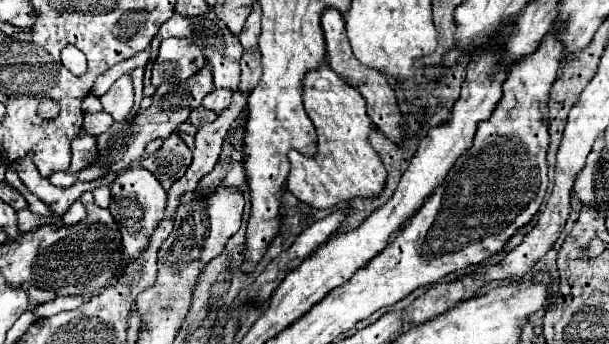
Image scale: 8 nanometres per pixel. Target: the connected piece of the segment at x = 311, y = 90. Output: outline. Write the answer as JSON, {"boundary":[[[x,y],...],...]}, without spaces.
{"boundary":[[[326,62],[316,70],[306,72],[302,86],[306,114],[316,126],[318,150],[314,156],[306,156],[298,150],[288,152],[290,174],[286,188],[298,200],[322,210],[352,198],[378,196],[386,180],[386,170],[374,148],[368,144],[372,120],[366,114],[366,102],[362,94],[352,88],[340,74],[336,74]]]}

